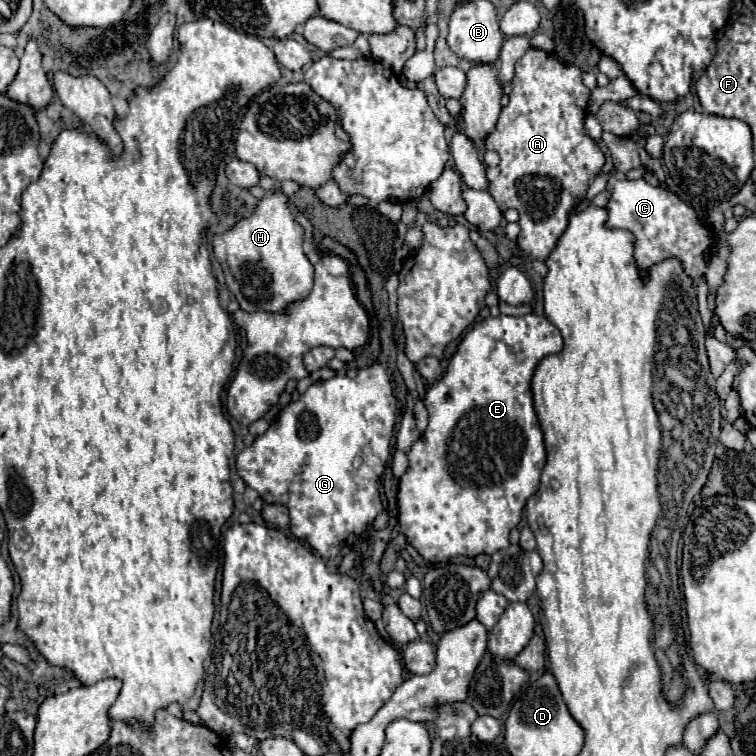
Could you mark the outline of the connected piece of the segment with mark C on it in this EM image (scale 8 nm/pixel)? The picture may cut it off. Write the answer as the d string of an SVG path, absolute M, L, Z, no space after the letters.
M615 172L607 184L611 192L611 200L605 206L609 210L609 228L627 228L635 236L635 260L647 270L649 266L675 256L683 262L689 276L699 280L707 264L703 260L703 252L711 248L713 234L699 222L695 210L685 204L679 196L665 190L663 186L651 186L645 180L627 180L623 172Z

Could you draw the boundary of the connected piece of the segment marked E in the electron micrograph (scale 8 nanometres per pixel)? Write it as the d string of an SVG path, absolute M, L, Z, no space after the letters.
M489 316L463 336L445 376L427 390L423 402L429 412L429 424L407 454L409 466L399 478L397 490L397 518L401 534L429 564L447 564L455 556L493 554L509 546L509 532L521 522L523 506L539 488L539 476L545 466L543 432L531 398L531 376L543 356L561 348L561 332L543 316Z

